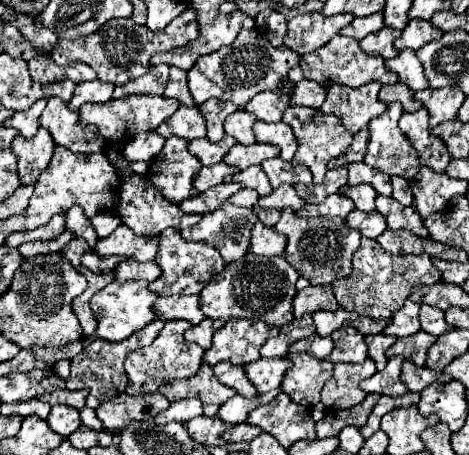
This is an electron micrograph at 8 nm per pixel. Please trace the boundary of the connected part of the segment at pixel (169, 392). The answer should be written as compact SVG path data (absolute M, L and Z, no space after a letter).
M203 363L195 377L169 381L169 383L159 387L159 393L163 393L169 401L179 401L185 397L197 397L203 401L205 415L215 417L219 407L235 395L235 389L219 383L213 375L213 367Z

